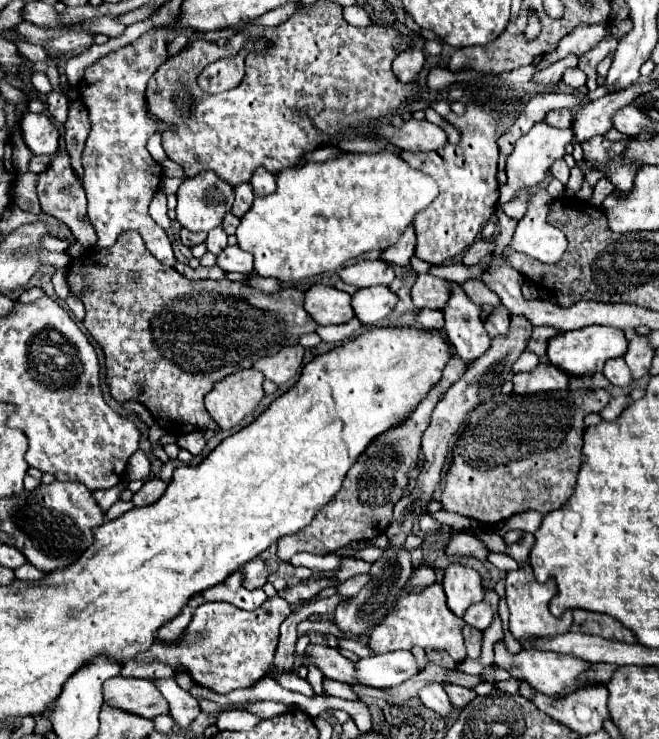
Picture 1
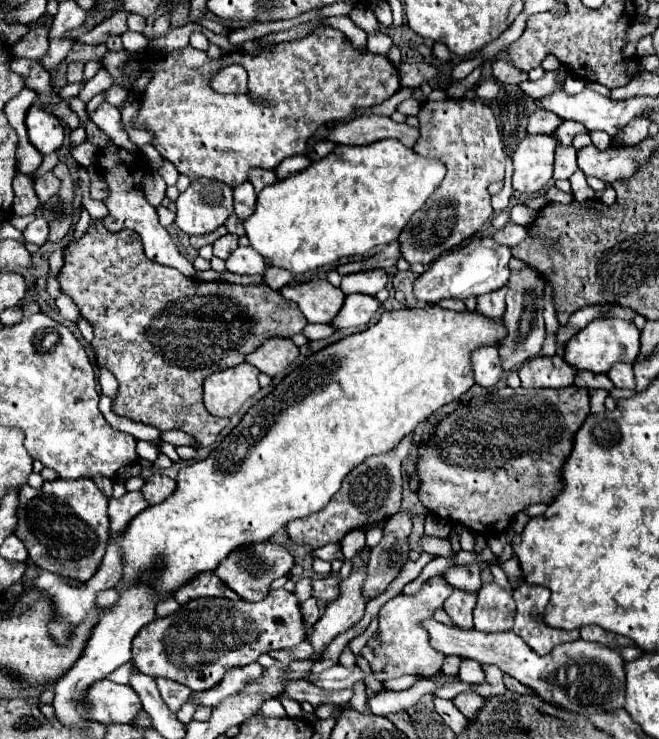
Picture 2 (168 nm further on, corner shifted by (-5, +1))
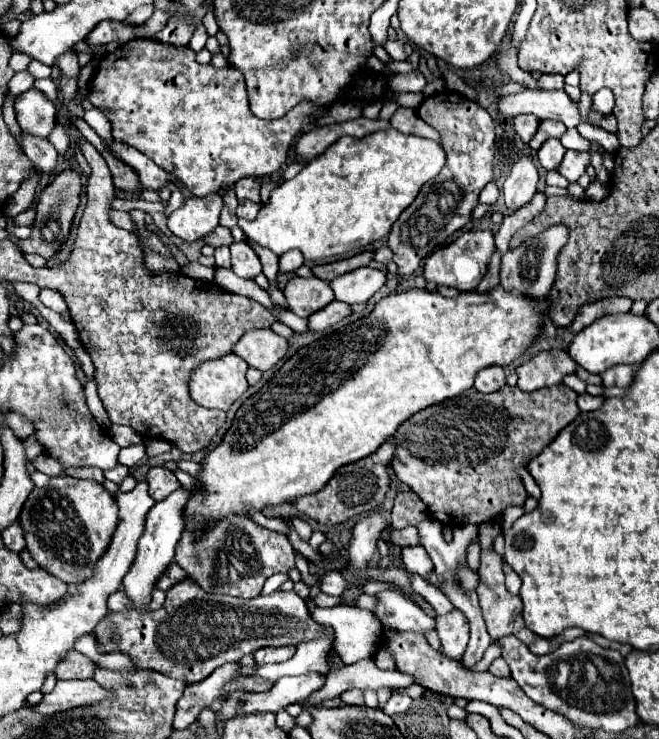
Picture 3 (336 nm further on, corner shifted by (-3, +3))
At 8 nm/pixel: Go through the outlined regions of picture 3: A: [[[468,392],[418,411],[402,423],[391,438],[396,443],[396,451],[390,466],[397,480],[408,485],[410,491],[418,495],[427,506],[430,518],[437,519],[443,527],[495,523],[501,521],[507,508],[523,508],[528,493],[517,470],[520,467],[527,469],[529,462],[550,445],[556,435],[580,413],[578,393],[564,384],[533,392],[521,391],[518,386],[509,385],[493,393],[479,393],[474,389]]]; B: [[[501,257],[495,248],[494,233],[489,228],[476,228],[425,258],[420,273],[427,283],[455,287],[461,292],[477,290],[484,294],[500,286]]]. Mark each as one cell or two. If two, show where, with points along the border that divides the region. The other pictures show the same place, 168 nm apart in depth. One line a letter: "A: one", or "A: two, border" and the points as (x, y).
A: one
B: two, border (495, 249), (488, 260), (488, 267), (482, 279), (476, 286), (477, 289)

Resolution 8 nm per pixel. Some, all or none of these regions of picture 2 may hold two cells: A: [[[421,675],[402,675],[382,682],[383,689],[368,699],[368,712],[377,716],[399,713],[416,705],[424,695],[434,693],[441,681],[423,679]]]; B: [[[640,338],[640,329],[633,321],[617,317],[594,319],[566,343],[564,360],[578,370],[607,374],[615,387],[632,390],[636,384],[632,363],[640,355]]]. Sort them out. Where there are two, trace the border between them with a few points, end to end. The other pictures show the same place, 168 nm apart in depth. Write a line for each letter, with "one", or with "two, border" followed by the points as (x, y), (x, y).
A: two, border (422, 679), (400, 690), (383, 689)
B: two, border (631, 364), (622, 361), (615, 362), (606, 373)

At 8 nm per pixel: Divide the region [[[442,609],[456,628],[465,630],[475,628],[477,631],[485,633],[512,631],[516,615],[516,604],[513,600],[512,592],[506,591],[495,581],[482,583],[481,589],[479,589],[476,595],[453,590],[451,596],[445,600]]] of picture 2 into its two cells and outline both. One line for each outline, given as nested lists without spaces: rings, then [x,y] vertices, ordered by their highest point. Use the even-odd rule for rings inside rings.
[[[491,581],[482,583],[475,595],[477,598],[473,610],[474,628],[485,633],[512,631],[516,604],[512,592]]]
[[[453,590],[451,596],[445,600],[443,610],[449,616],[452,624],[456,628],[465,630],[474,629],[473,610],[477,598],[475,595],[469,595],[465,592],[456,592]]]

